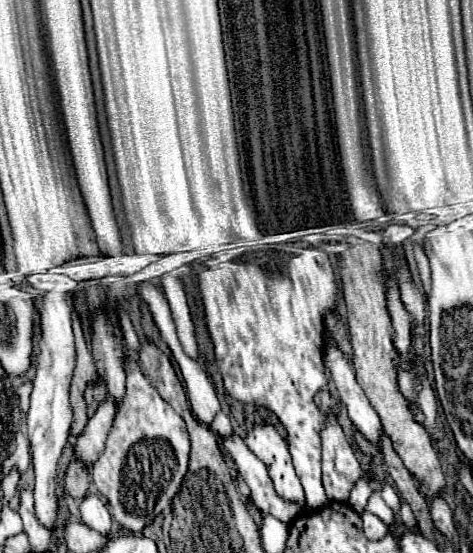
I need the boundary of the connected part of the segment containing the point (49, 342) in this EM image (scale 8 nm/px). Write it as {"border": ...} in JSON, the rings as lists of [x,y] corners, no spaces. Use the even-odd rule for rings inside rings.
{"border":[[[40,312],[40,354],[36,364],[34,388],[30,394],[28,420],[28,438],[30,454],[34,466],[34,510],[38,522],[52,530],[58,518],[58,498],[56,498],[56,464],[66,446],[70,424],[72,424],[72,406],[70,406],[70,382],[74,372],[74,334],[72,324],[68,324],[68,312]],[[44,322],[66,322],[66,324],[44,324]]]}

